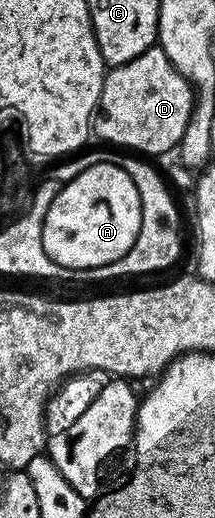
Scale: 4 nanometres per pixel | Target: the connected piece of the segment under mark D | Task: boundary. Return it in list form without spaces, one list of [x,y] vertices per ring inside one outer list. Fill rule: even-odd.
[[[160,47],[143,51],[135,59],[122,65],[112,66],[106,72],[105,82],[101,88],[99,112],[95,117],[95,133],[113,145],[122,145],[122,150],[141,153],[165,153],[168,149],[176,150],[183,139],[183,131],[187,131],[189,116],[193,110],[195,94],[189,80],[179,73],[167,59]]]

